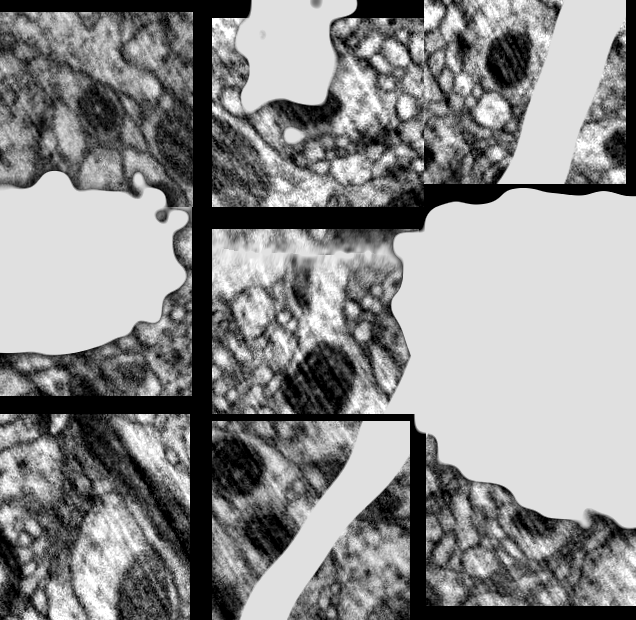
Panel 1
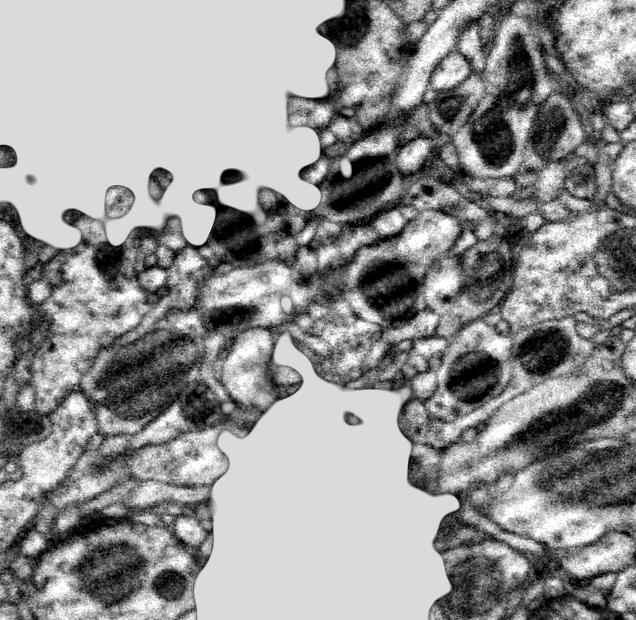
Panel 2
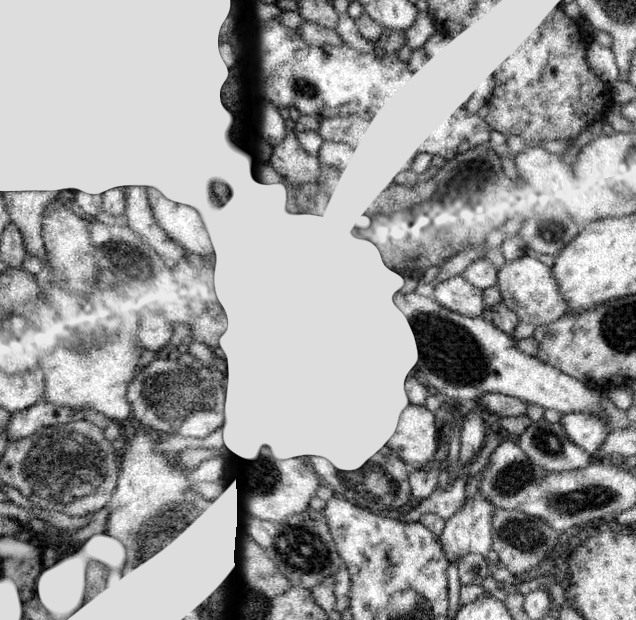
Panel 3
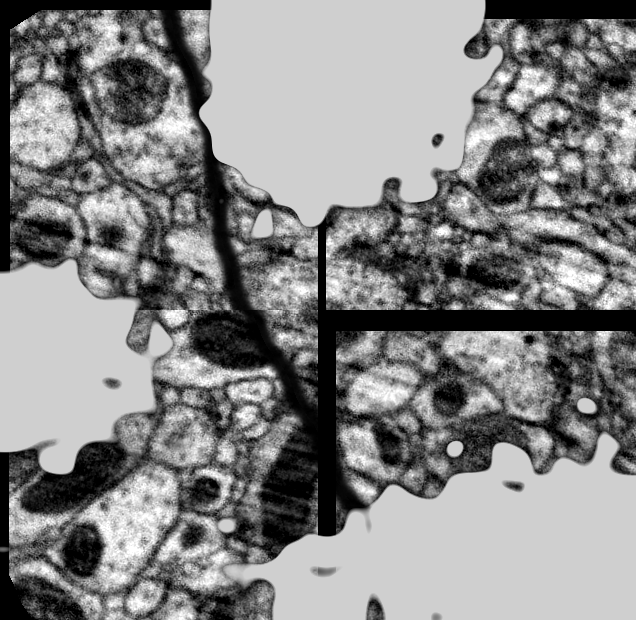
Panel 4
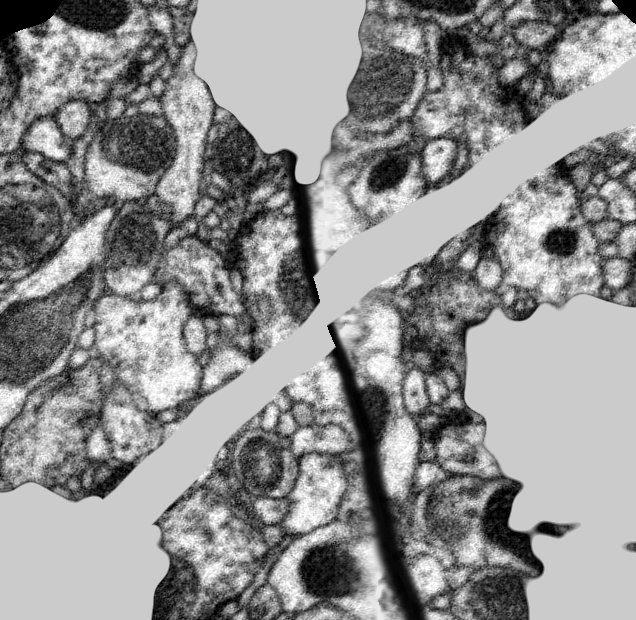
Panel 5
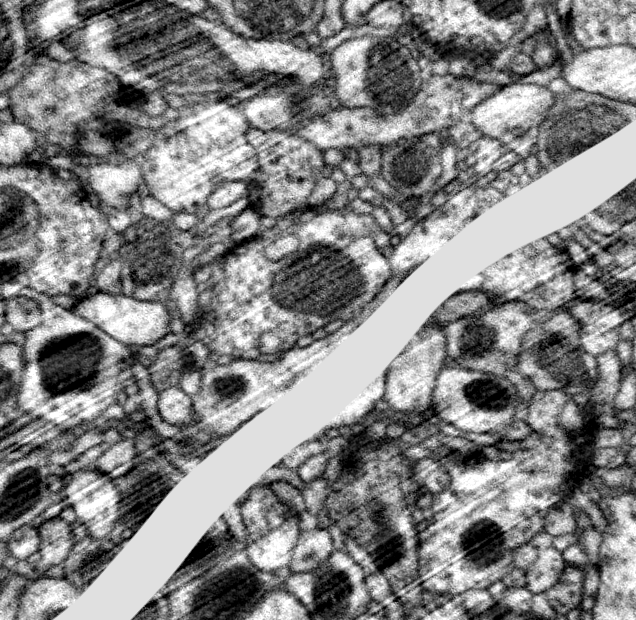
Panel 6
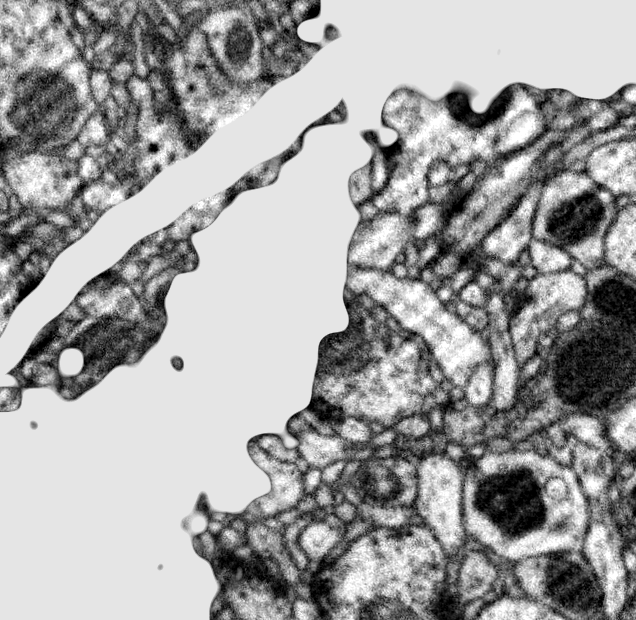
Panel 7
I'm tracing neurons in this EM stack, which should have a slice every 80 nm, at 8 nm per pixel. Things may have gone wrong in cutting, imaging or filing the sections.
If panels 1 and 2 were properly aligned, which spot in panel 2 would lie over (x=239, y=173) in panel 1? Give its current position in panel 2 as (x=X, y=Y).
(x=170, y=354)

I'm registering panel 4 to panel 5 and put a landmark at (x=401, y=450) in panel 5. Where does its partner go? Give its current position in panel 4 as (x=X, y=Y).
(x=194, y=372)

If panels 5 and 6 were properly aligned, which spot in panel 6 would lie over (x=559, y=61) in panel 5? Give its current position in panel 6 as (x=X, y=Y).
(x=628, y=499)

